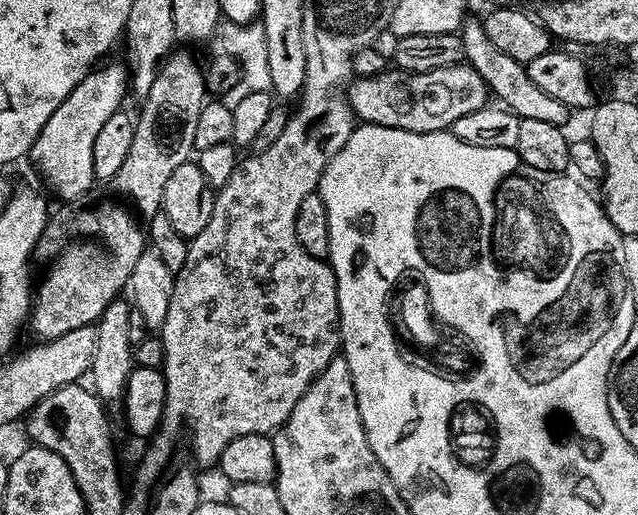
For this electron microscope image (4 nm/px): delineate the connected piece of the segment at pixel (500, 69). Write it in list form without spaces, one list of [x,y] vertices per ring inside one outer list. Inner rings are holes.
[[[465,19],[464,27],[460,29],[458,35],[464,44],[464,60],[471,68],[478,70],[478,74],[482,74],[489,93],[495,99],[497,96],[500,99],[497,101],[509,112],[513,112],[521,120],[538,118],[538,122],[567,125],[569,107],[546,94],[545,90],[540,90],[527,76],[525,65],[498,50],[498,47],[487,38],[484,25],[479,19]]]

